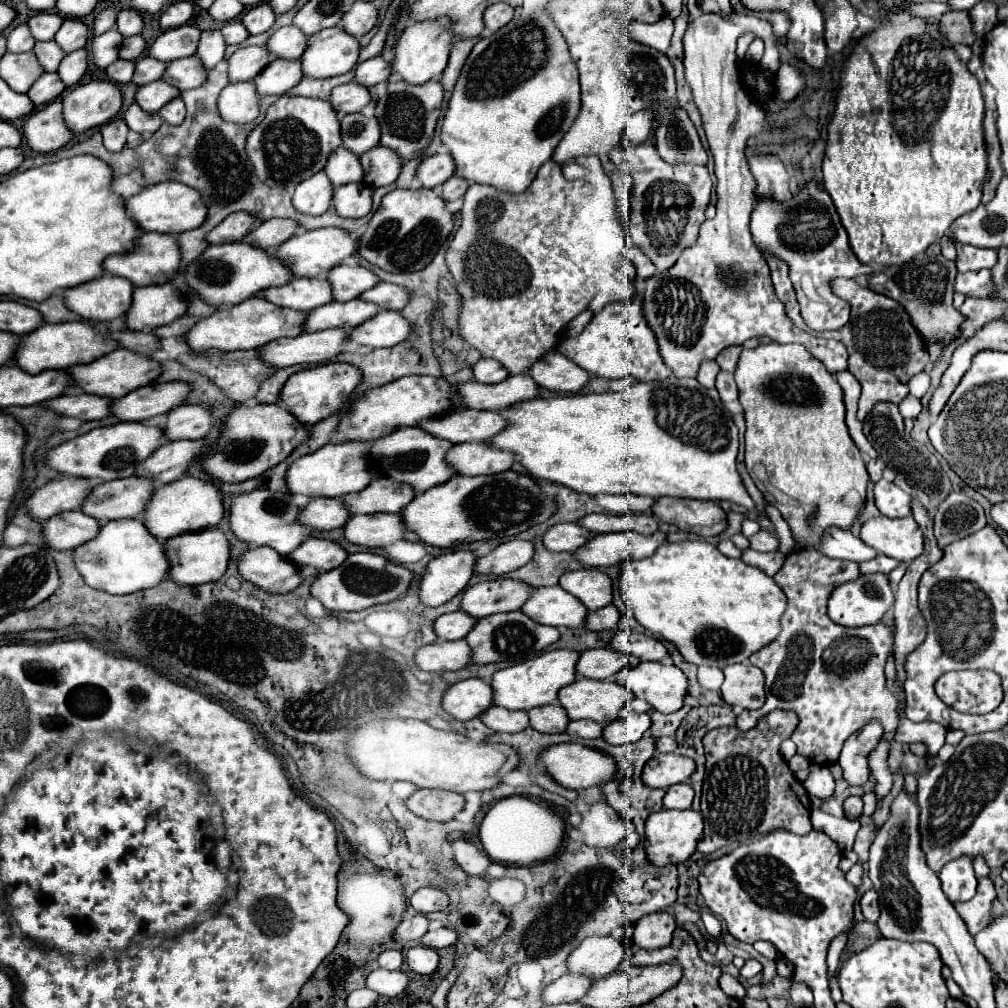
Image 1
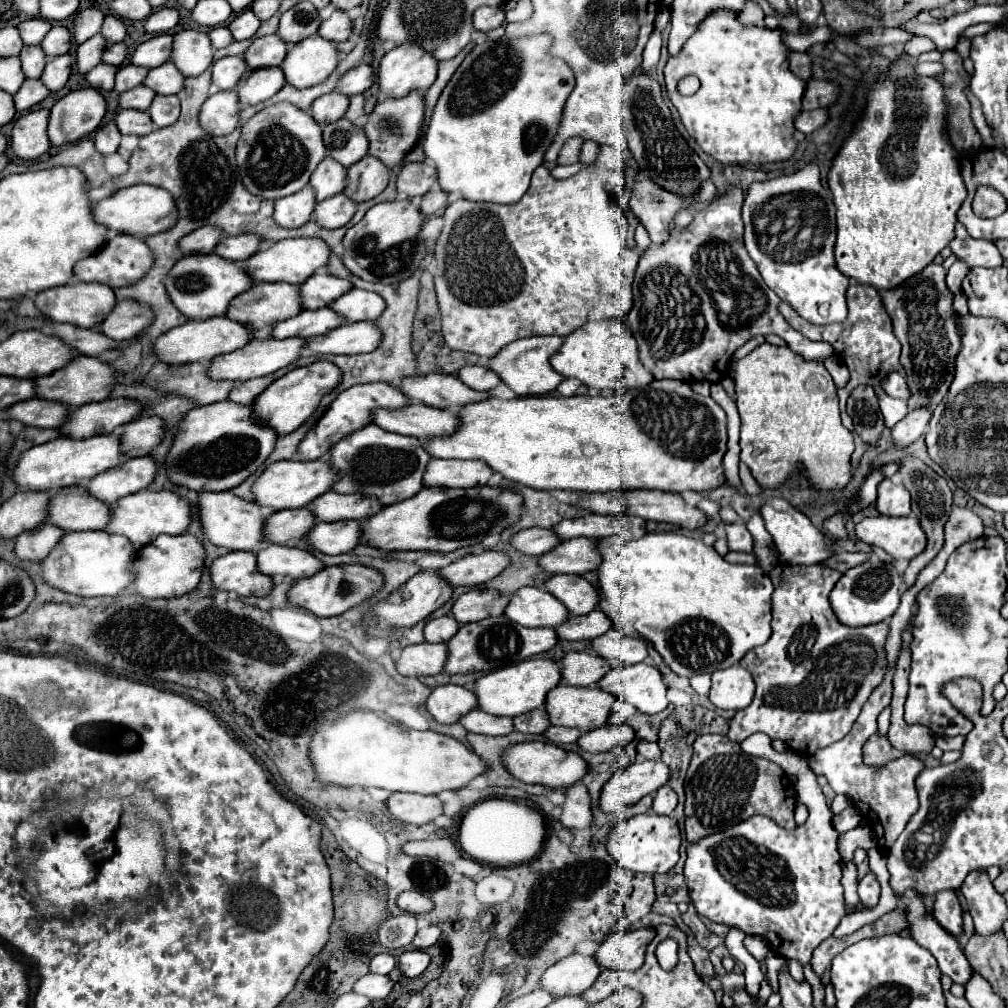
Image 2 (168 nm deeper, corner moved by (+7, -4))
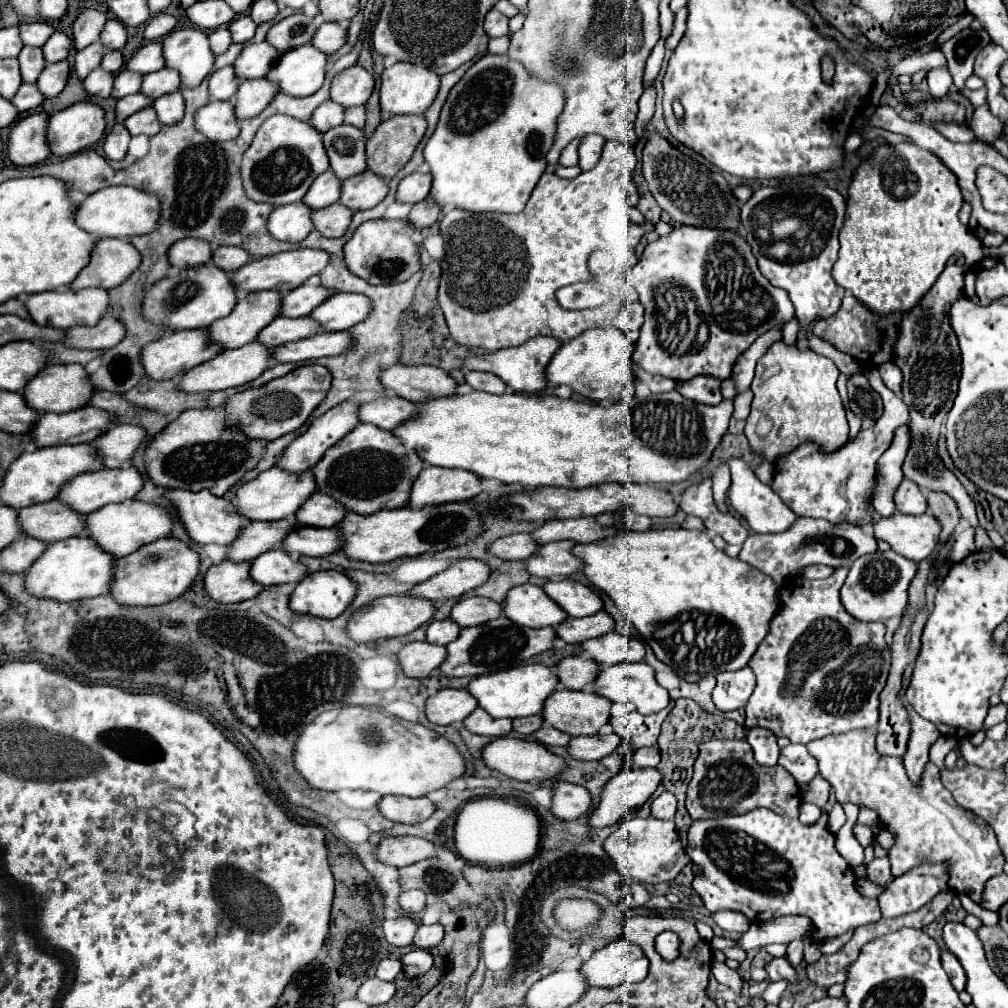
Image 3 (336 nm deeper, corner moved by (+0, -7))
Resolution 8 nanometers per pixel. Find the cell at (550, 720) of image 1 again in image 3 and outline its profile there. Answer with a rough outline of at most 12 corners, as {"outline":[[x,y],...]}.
{"outline":[[543,716],[515,718],[513,730],[535,734],[543,726]]}

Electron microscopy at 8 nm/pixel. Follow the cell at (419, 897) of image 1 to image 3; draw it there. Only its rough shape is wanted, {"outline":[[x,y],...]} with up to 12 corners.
{"outline":[[403,892],[399,906],[407,914],[425,908],[425,892]]}

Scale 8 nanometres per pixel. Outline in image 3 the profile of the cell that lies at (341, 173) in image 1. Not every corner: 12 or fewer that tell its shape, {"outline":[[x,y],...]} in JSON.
{"outline":[[327,170],[303,202],[317,210],[339,202],[341,180]]}

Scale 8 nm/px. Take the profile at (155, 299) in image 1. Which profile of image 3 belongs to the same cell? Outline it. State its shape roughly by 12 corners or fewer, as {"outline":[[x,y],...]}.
{"outline":[[111,314],[97,326],[69,328],[69,346],[109,350],[125,338]]}

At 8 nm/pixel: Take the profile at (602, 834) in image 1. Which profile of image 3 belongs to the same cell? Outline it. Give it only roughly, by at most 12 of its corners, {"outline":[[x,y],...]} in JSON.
{"outline":[[557,782],[551,812],[575,820],[591,806],[587,788]]}

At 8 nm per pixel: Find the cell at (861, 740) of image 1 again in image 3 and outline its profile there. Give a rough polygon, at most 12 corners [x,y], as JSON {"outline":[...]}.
{"outline":[[875,728],[807,744],[839,802],[895,834],[891,874],[949,862],[981,902],[1003,872],[993,830],[875,750]]}

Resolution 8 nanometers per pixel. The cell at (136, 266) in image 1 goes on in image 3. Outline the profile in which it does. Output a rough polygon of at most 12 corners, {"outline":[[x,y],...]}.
{"outline":[[103,238],[73,290],[111,290],[141,266],[129,240]]}

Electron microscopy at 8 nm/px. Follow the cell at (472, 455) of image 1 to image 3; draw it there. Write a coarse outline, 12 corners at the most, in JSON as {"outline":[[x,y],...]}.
{"outline":[[427,466],[407,506],[471,500],[481,478],[469,470]]}

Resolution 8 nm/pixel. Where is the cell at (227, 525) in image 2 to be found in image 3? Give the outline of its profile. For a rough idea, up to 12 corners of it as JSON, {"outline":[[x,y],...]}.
{"outline":[[167,490],[197,544],[237,540],[249,520],[209,490]]}

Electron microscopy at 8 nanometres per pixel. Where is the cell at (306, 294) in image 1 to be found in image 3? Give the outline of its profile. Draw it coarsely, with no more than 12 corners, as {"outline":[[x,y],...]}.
{"outline":[[251,292],[209,328],[223,348],[241,348],[281,314],[283,294]]}

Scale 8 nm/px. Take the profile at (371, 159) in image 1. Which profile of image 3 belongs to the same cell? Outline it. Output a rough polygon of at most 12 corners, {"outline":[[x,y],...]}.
{"outline":[[371,170],[343,180],[339,202],[353,212],[377,206],[389,192]]}

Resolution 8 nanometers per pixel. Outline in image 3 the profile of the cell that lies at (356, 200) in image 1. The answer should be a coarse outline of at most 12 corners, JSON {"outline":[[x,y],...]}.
{"outline":[[341,202],[315,210],[315,228],[339,238],[347,232],[353,212]]}

